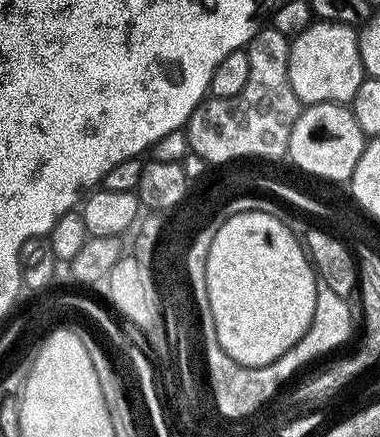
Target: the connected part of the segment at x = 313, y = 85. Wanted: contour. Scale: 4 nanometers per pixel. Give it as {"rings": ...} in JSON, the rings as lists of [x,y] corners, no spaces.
{"rings":[[[315,20],[307,29],[300,31],[300,35],[296,35],[290,42],[288,79],[292,79],[292,91],[296,91],[298,100],[303,106],[332,103],[333,101],[353,102],[356,91],[364,79],[355,26]]]}

